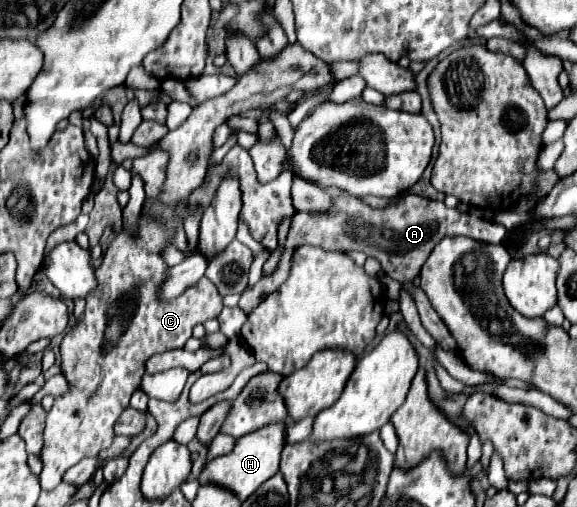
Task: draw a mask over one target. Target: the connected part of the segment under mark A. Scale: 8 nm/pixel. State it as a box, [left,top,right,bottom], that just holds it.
[239,194,507,312]

